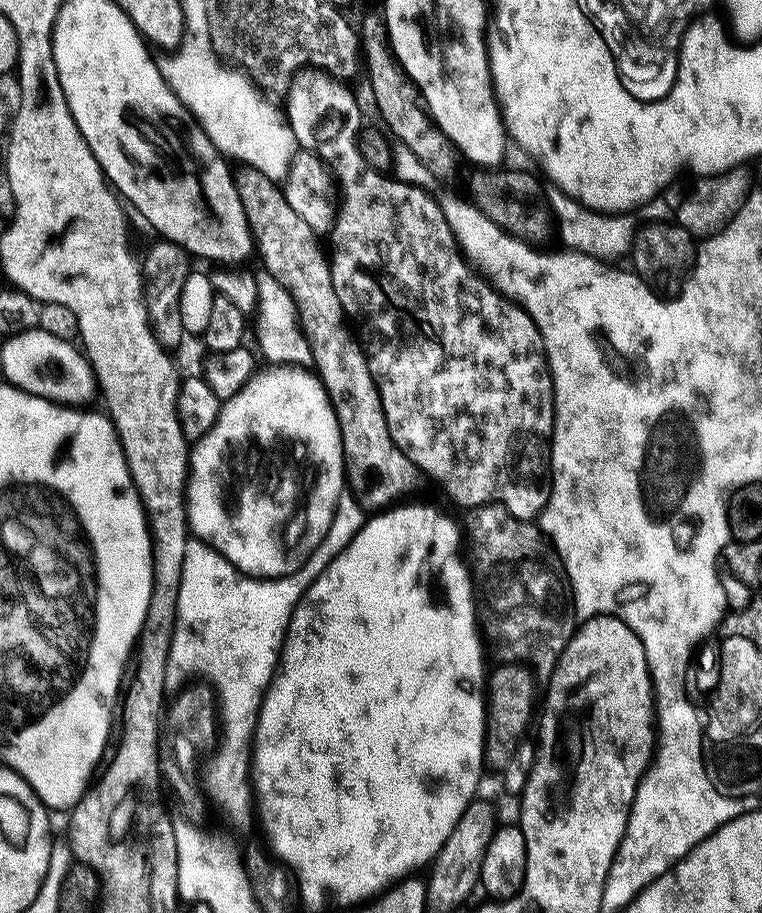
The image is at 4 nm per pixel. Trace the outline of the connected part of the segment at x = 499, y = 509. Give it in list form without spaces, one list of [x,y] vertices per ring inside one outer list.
[[[481,504],[471,509],[467,516],[466,556],[470,561],[479,631],[490,652],[492,647],[497,661],[525,665],[531,668],[537,681],[547,682],[578,627],[572,585],[564,572],[564,564],[535,523],[514,518],[503,504]]]

